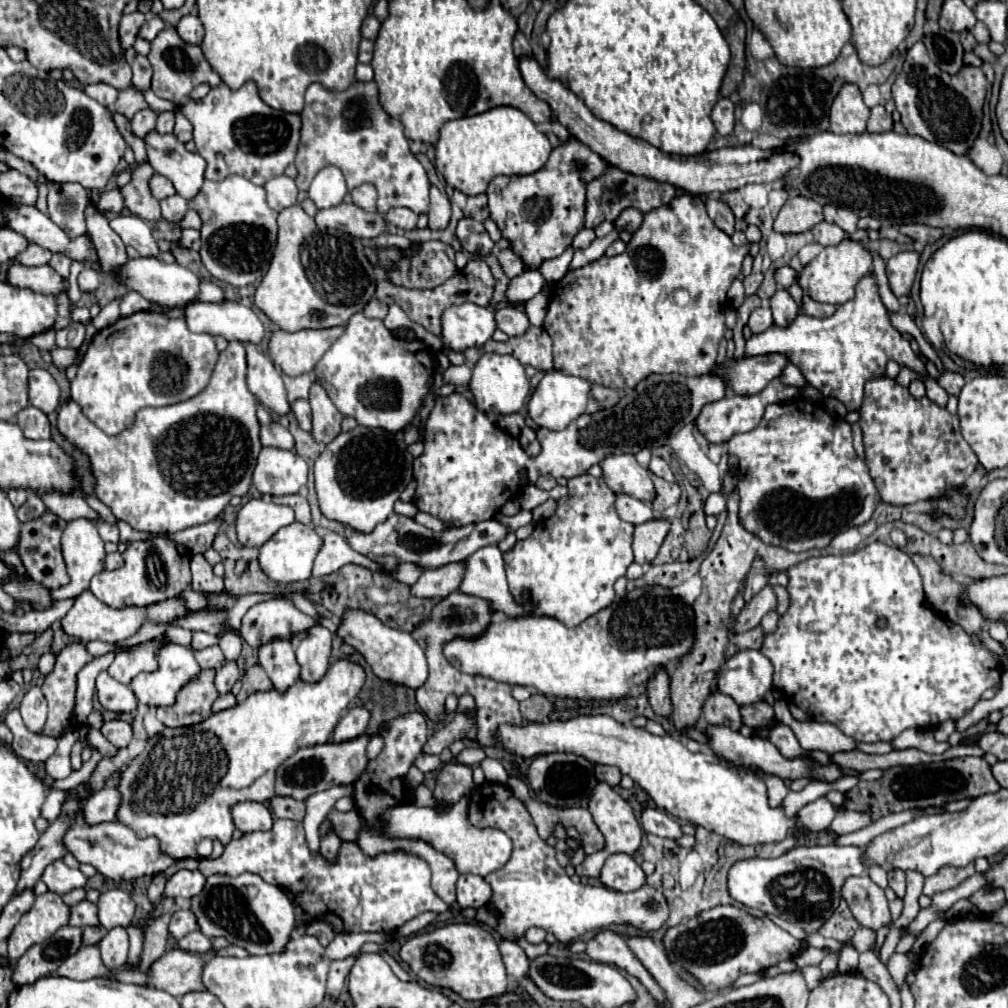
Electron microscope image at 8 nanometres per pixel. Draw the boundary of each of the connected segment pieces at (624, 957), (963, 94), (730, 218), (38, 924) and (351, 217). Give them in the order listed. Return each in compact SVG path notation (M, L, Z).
M604 929L604 931L596 933L592 939L588 939L586 953L594 961L608 963L608 965L616 965L618 969L624 969L630 975L638 977L644 983L644 987L648 987L648 991L658 1001L664 1001L664 993L660 991L660 987L656 985L656 981L652 979L652 975L644 969L644 965L636 959L636 955L632 955L628 951L628 945L624 943L624 939L618 933L610 931L610 929Z
M918 41L912 49L908 49L902 73L892 85L892 99L902 115L902 125L910 135L938 143L956 155L968 155L982 129L986 91L988 81L980 67L962 65L960 75L946 75L930 61L924 43Z
M708 197L706 211L708 211L708 217L716 223L716 227L720 227L726 235L734 233L734 213L722 199Z
M48 891L36 897L36 903L24 919L18 921L12 935L8 937L8 959L20 959L28 947L46 941L60 927L68 925L70 907L62 901L60 895Z
M340 203L330 209L320 209L314 219L316 219L318 227L340 229L340 231L346 231L354 237L366 239L366 241L378 237L378 233L382 233L386 229L384 217L380 213L360 211L360 207L356 207L352 203L350 205Z

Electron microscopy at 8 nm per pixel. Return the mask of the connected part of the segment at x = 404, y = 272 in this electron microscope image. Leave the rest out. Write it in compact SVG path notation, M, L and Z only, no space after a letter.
M426 241L418 253L416 249L408 249L408 253L412 257L400 261L398 269L388 273L396 285L434 289L458 273L458 267L454 263L456 251L448 243Z

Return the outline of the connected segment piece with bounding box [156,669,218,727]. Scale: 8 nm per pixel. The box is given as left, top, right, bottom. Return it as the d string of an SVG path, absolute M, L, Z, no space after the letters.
M202 669L198 677L192 677L176 695L176 703L168 707L156 707L156 717L166 727L194 725L212 715L212 703L218 699L214 685L216 669Z

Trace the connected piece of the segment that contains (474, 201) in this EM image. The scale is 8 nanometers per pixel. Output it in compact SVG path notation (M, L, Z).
M474 195L468 197L466 207L462 209L466 217L472 217L476 221L484 221L488 219L488 205L486 205L486 195Z

